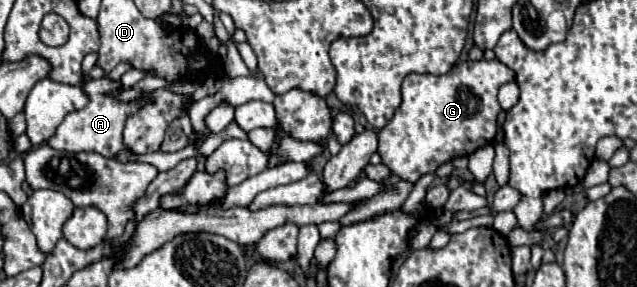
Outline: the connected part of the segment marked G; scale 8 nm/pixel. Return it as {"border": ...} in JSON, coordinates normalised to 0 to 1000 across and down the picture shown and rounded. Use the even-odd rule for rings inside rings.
{"border":[[[783,209],[721,216],[702,258],[692,258],[692,265],[642,258],[630,300],[630,328],[633,328],[630,369],[623,376],[611,432],[595,460],[598,564],[626,620],[651,641],[664,606],[680,599],[686,578],[717,544],[736,544],[749,516],[771,502],[780,460],[780,404],[786,390],[786,369],[780,355],[780,314],[786,293],[796,293],[805,279],[808,279],[808,251],[796,237],[793,223],[786,223]]]}

